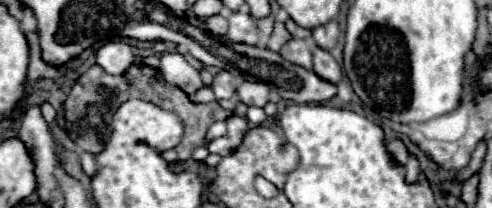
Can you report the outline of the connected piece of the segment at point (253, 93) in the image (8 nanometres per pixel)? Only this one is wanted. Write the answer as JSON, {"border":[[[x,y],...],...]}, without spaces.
{"border":[[[243,81],[237,89],[237,95],[245,105],[255,107],[263,107],[269,101],[269,89],[263,85],[263,81]]]}

